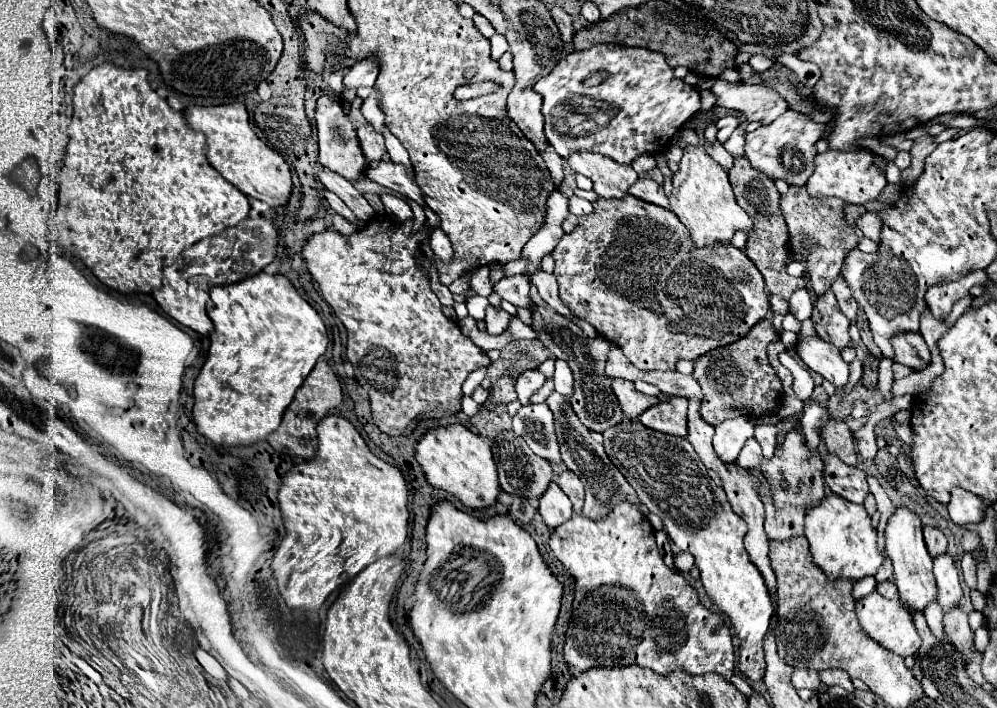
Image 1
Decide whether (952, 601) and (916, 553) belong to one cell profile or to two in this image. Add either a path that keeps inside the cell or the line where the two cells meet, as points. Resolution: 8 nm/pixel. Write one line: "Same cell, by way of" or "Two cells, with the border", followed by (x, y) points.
Two cells, with the border (933, 558), (933, 574), (938, 588), (936, 601)

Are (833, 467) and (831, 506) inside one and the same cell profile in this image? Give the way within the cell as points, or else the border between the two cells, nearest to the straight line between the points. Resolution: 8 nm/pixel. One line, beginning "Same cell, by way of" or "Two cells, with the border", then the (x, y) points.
Two cells, with the border (832, 494), (838, 497), (843, 497), (844, 499), (851, 501), (852, 503), (863, 504)

